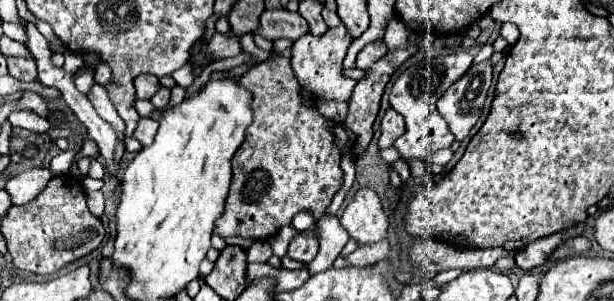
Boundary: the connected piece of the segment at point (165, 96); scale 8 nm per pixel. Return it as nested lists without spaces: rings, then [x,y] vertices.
[[[162,87],[162,89],[160,89],[160,91],[158,91],[150,101],[154,103],[154,107],[156,107],[156,109],[160,109],[160,111],[162,111],[162,109],[166,109],[166,107],[168,107],[168,103],[170,103],[170,89]]]

